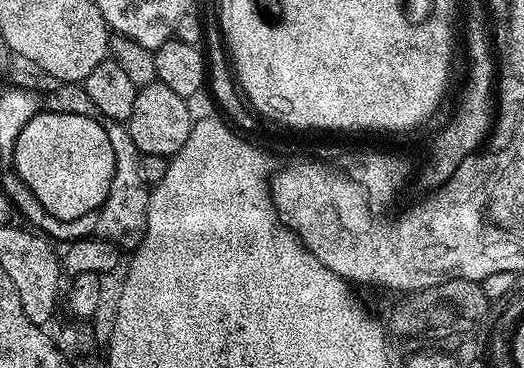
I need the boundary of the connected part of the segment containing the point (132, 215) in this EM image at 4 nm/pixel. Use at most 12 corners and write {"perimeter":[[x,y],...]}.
{"perimeter":[[100,116],[115,176],[96,237],[132,252],[145,239],[151,193],[129,127]]}

